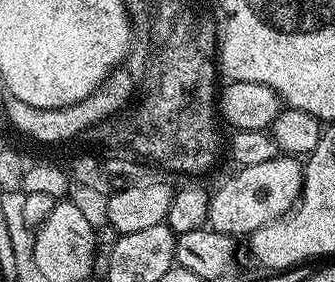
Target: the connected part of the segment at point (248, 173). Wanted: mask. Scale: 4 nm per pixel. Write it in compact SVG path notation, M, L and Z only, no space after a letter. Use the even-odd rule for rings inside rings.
M278 156L263 164L242 166L237 172L234 178L227 179L209 196L208 229L230 236L254 234L259 228L289 213L296 207L301 197L301 185L305 182L302 163L293 156Z

